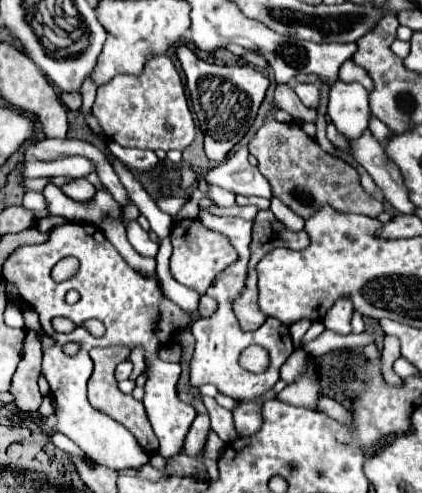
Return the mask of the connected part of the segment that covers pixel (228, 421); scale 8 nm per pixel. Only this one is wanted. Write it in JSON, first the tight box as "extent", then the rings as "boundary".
{"extent":[202,396,238,444],"boundary":[[[202,396],[202,400],[204,400],[204,406],[206,406],[208,414],[210,414],[212,430],[214,430],[214,432],[216,432],[216,434],[226,442],[226,444],[230,444],[232,440],[236,440],[238,432],[236,432],[236,428],[234,428],[232,412],[226,410],[226,408],[222,408],[222,406],[218,406],[214,398]]]}

